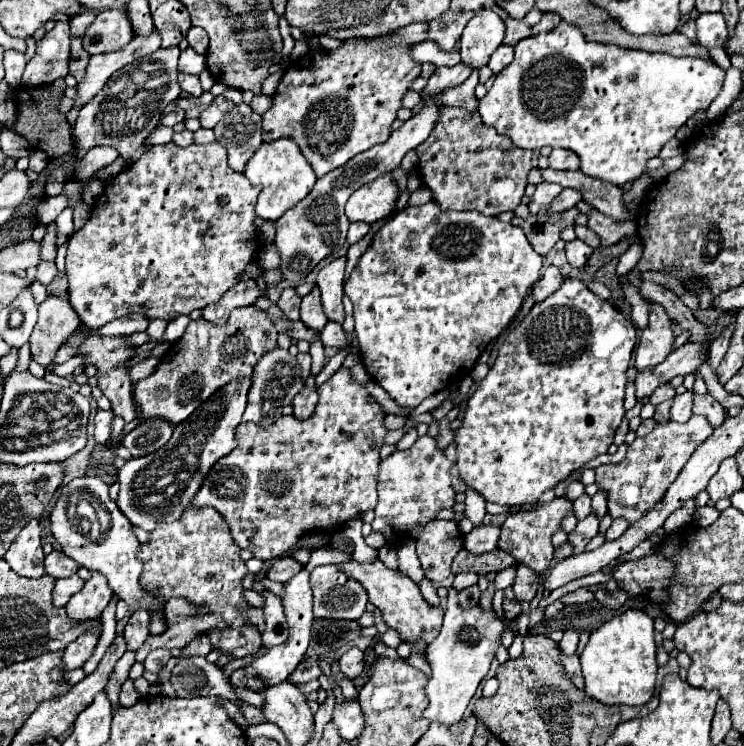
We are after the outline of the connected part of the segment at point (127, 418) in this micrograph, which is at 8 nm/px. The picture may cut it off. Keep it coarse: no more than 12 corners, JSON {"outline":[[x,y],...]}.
{"outline":[[90,336],[78,350],[98,366],[98,386],[124,422],[136,418],[134,356],[124,336]]}

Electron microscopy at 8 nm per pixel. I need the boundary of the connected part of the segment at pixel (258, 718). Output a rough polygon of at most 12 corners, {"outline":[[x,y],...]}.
{"outline":[[240,702],[238,708],[250,726],[266,722],[260,708]]}

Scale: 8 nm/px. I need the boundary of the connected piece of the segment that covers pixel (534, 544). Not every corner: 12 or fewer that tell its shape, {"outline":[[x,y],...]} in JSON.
{"outline":[[572,500],[510,514],[498,548],[540,574]]}

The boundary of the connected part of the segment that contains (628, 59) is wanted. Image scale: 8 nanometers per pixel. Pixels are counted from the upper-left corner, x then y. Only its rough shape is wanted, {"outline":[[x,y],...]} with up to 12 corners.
{"outline":[[520,40],[480,100],[622,186],[722,88],[712,58]]}

